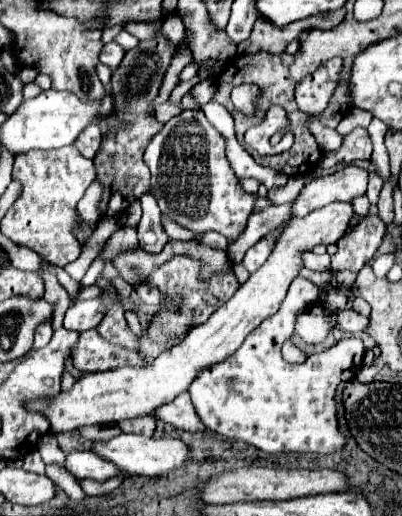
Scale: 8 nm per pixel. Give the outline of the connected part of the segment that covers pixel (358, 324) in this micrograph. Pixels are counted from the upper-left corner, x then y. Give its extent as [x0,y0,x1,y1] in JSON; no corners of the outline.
[337,309,369,333]

